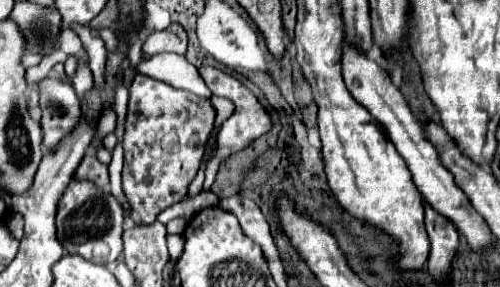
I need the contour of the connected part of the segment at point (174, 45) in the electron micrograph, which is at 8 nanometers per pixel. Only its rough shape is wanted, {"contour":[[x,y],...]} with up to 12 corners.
{"contour":[[177,22],[147,36],[141,50],[185,54],[187,34]]}

